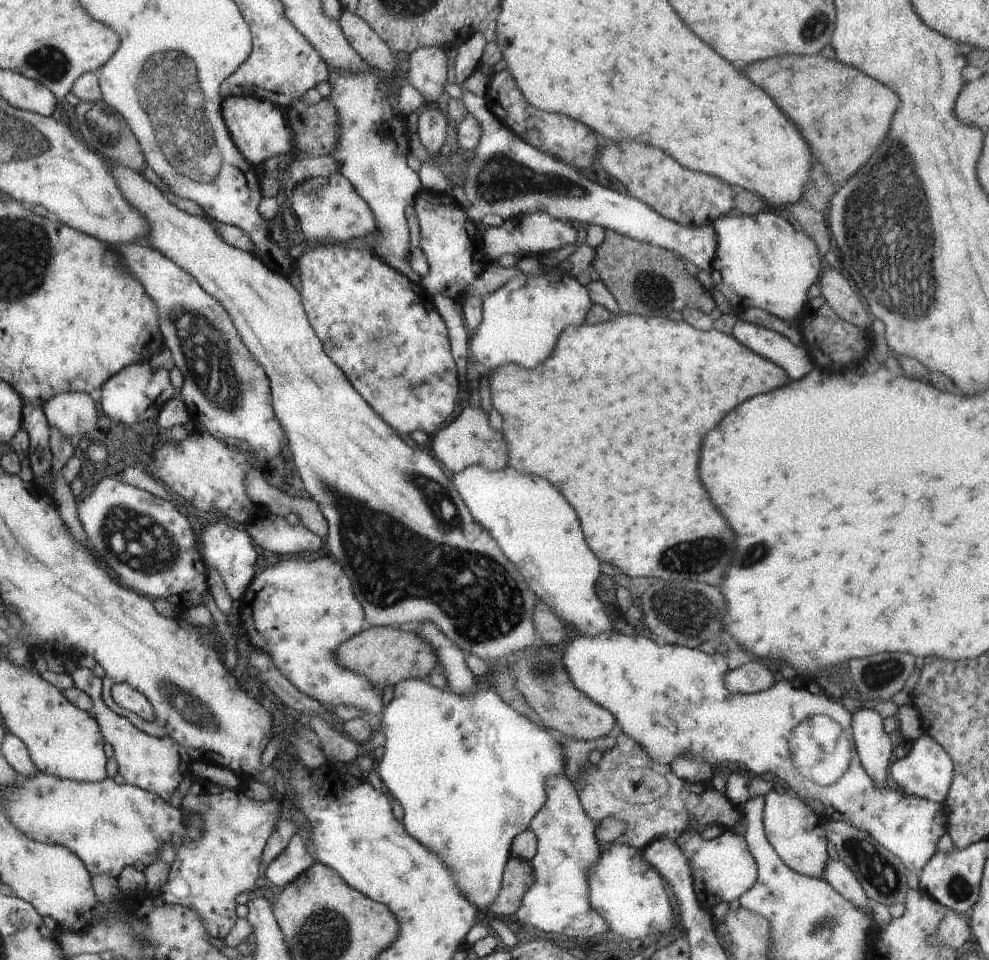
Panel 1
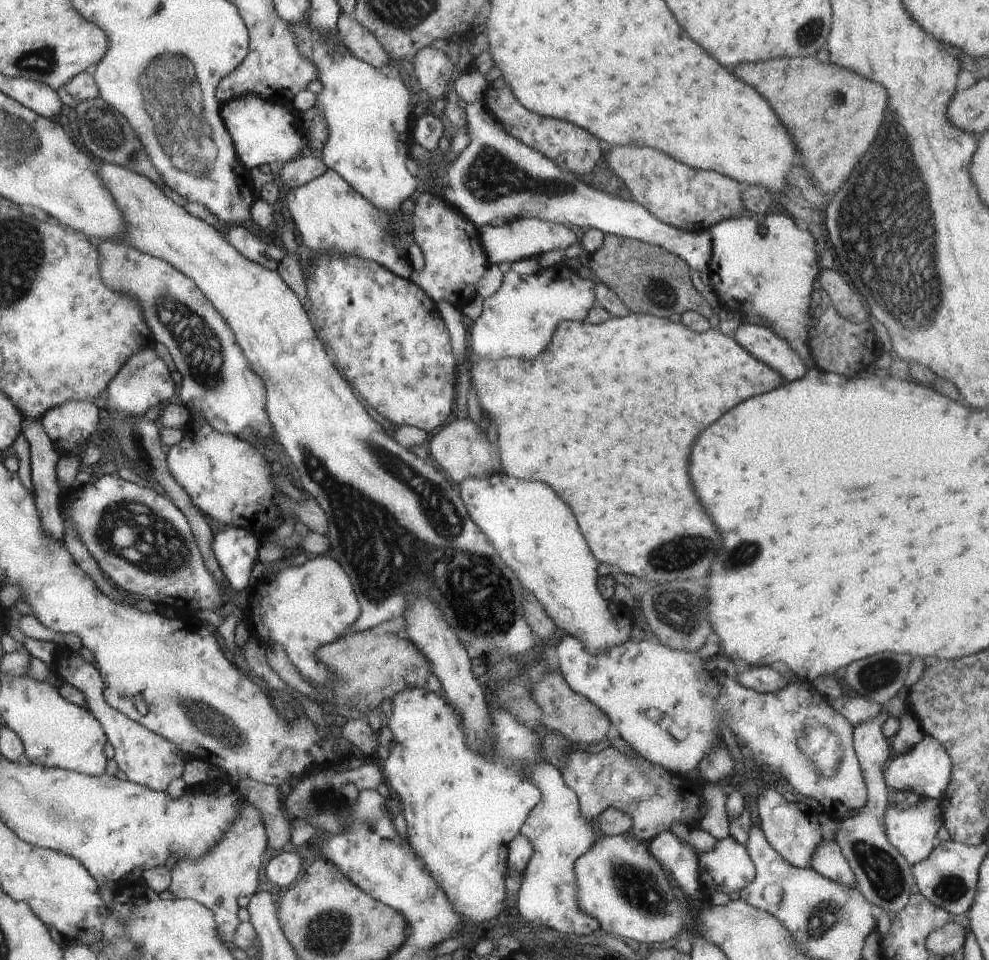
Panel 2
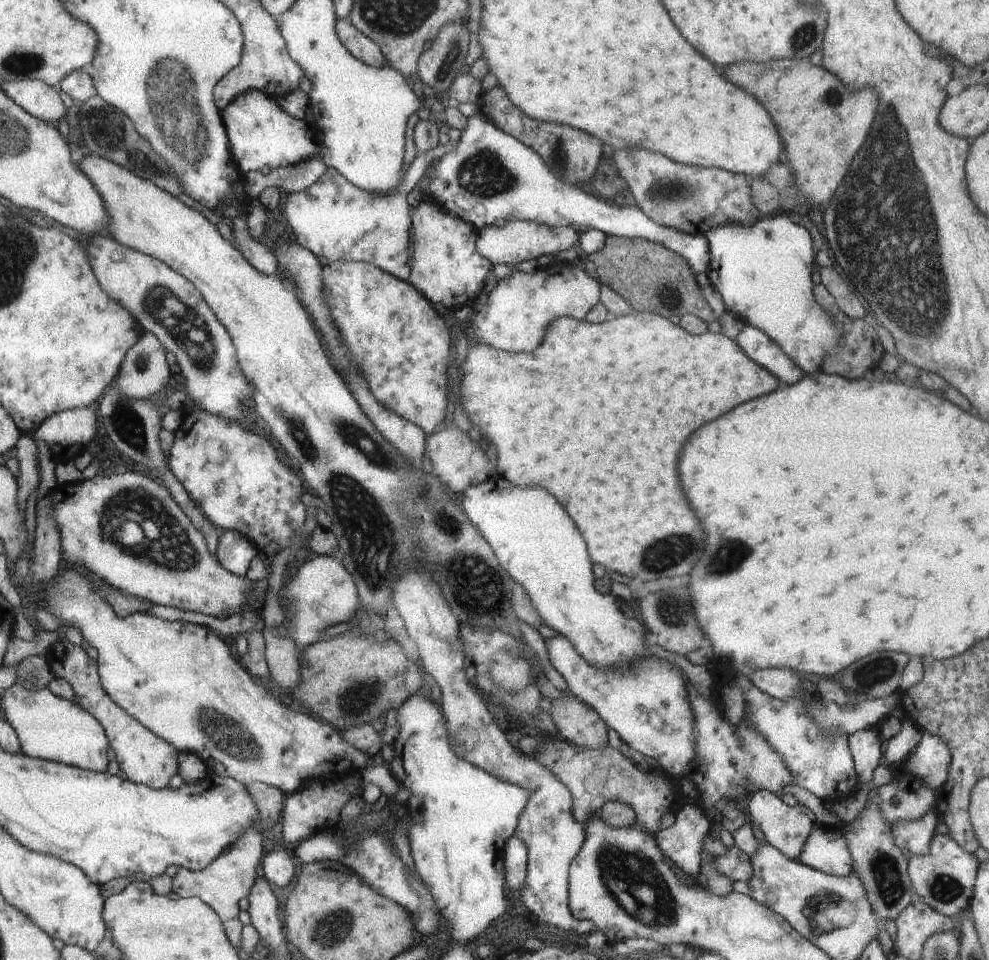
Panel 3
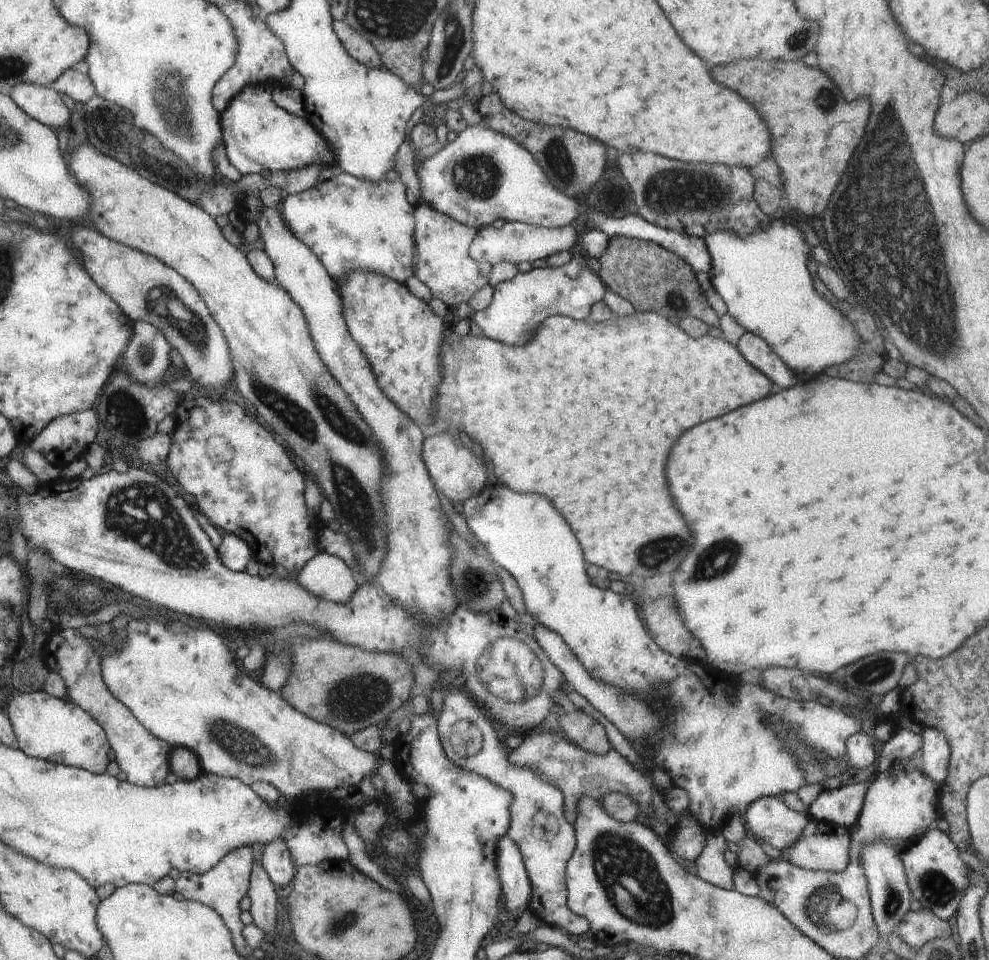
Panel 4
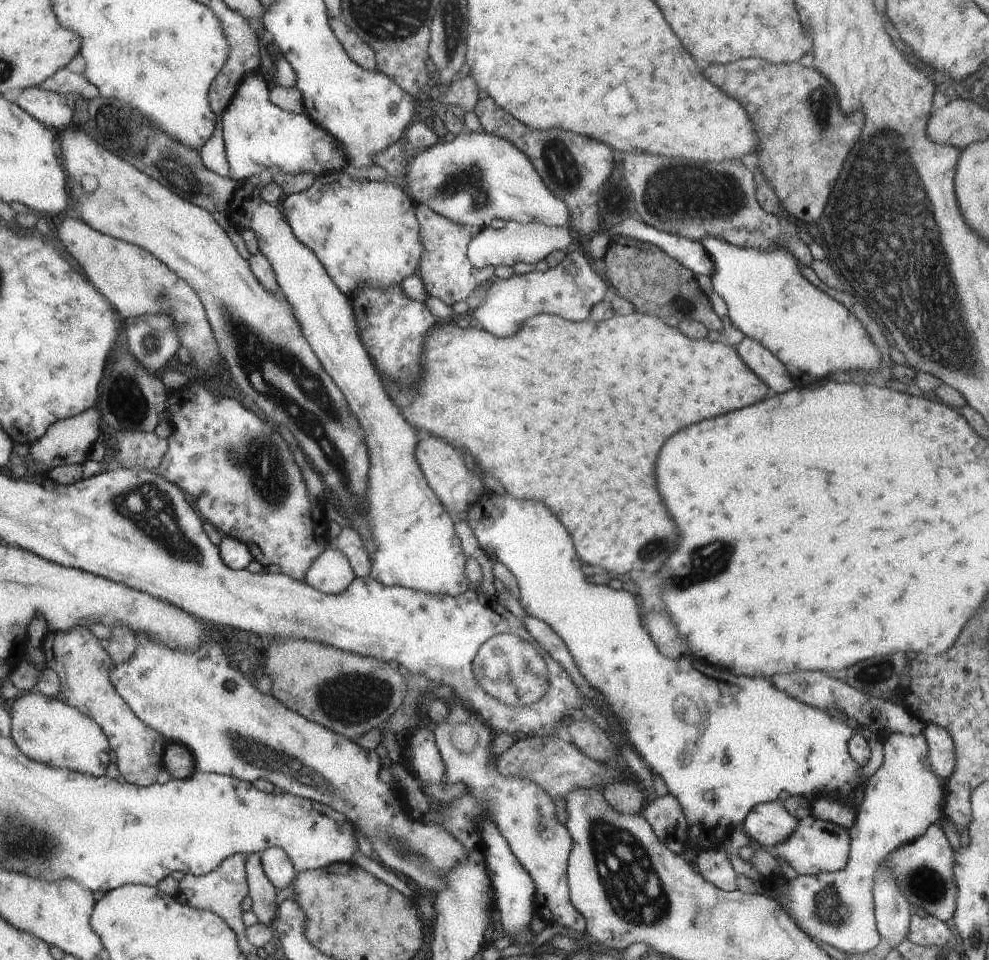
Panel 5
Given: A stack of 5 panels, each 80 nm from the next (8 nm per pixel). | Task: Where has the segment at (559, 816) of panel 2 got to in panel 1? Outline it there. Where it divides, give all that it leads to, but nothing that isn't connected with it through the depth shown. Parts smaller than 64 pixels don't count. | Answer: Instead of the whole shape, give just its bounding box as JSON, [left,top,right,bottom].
[515,775,609,938]

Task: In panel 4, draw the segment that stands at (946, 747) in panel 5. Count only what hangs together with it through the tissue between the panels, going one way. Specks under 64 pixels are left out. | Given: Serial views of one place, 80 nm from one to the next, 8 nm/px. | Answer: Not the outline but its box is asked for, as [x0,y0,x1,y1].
[921,728,950,784]

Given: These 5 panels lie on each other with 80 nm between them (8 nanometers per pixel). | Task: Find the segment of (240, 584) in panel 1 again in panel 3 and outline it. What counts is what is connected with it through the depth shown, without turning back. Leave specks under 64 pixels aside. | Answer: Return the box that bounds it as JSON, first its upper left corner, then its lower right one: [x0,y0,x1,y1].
[217,531,259,577]

